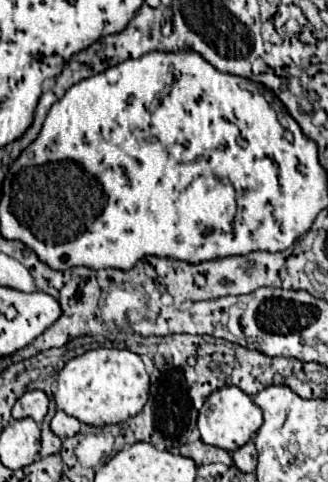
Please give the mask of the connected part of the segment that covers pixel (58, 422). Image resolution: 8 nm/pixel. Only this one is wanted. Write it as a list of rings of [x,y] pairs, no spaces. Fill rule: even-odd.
[[[57,411],[55,417],[53,417],[53,421],[51,421],[51,431],[57,437],[73,437],[79,431],[79,427],[81,427],[79,419],[69,417],[63,411]]]

